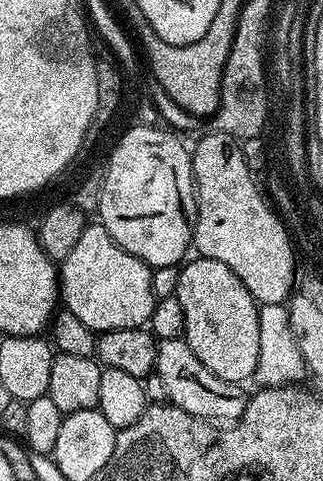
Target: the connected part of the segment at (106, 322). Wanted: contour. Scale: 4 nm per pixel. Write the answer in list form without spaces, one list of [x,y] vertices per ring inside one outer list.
[[[85,225],[70,256],[58,266],[63,309],[97,332],[143,327],[151,319],[157,300],[152,291],[152,271],[153,267],[119,246],[104,226]]]

